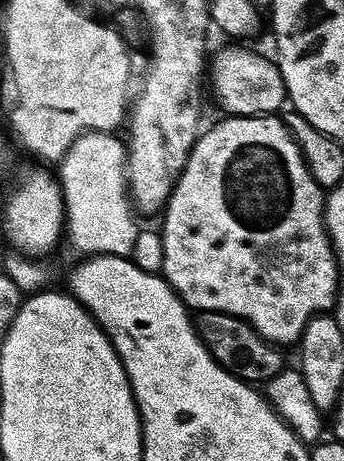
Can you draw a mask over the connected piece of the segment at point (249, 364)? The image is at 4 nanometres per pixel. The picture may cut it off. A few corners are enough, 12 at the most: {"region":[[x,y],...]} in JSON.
{"region":[[197,312],[196,333],[223,369],[249,383],[283,373],[277,346],[250,323]]}

